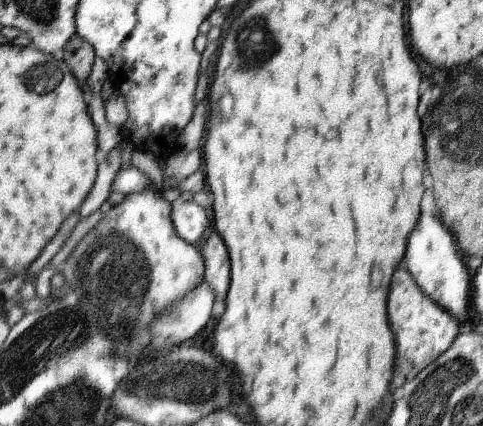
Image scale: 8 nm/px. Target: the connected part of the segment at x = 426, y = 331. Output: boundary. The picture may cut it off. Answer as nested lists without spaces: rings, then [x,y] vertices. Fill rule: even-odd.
[[[402,262],[398,264],[398,270],[394,272],[390,282],[388,322],[396,340],[396,358],[394,358],[396,362],[390,390],[396,390],[398,386],[403,386],[407,381],[414,379],[426,366],[446,353],[454,340],[465,330],[450,312],[422,293],[406,270],[406,266],[402,266]]]

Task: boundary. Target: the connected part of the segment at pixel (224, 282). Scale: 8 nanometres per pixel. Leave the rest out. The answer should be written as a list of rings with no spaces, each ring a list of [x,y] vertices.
[[[212,228],[201,242],[206,262],[206,283],[215,299],[224,300],[230,285],[230,258],[222,238]]]

